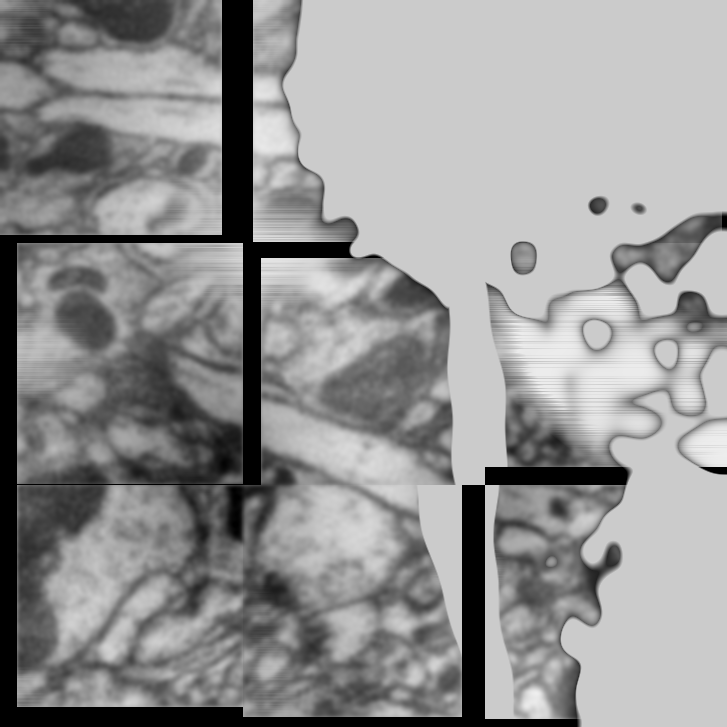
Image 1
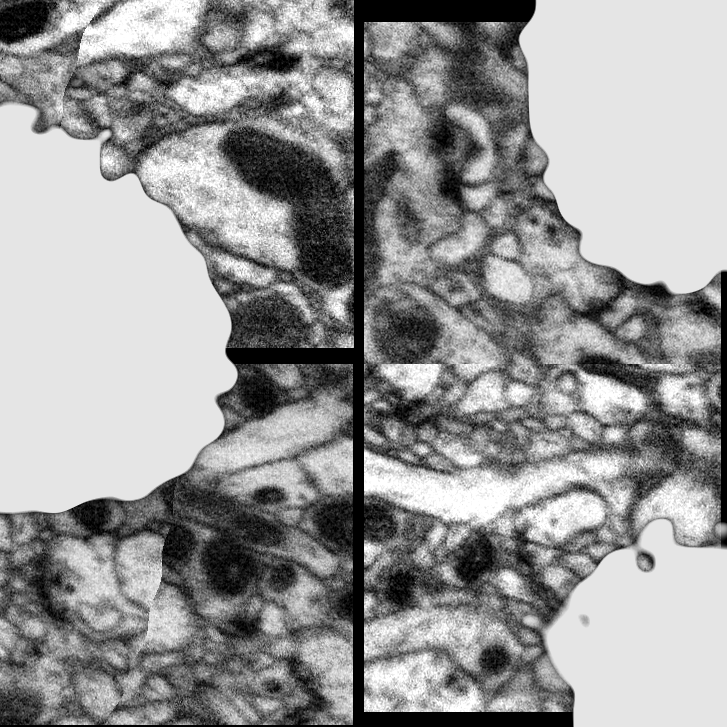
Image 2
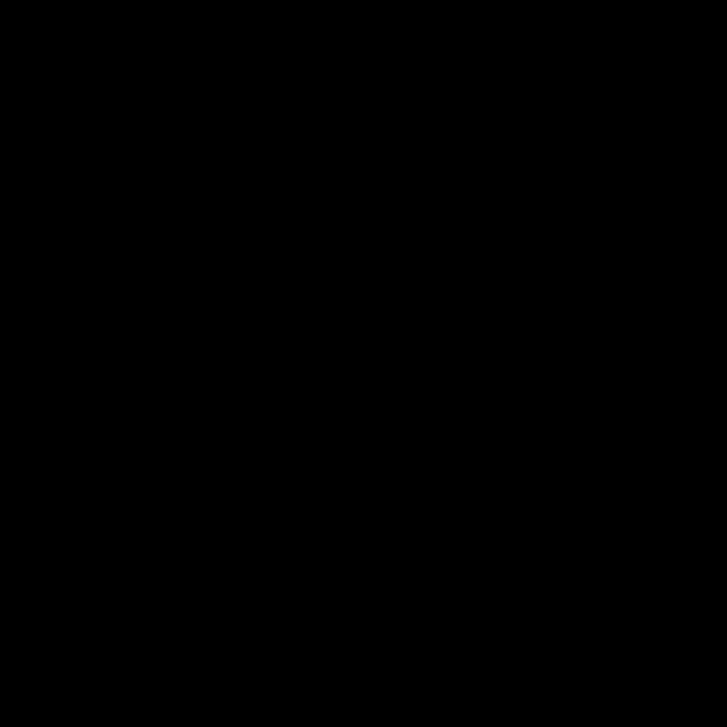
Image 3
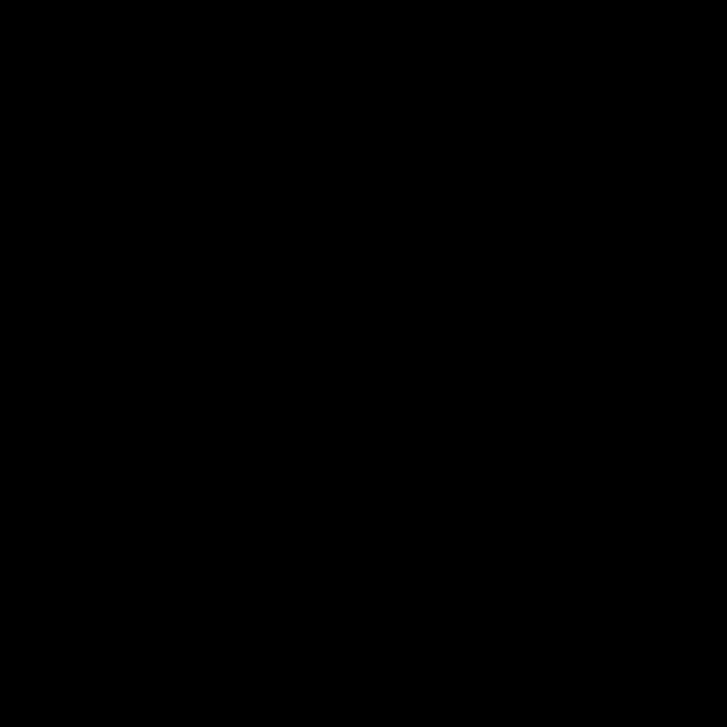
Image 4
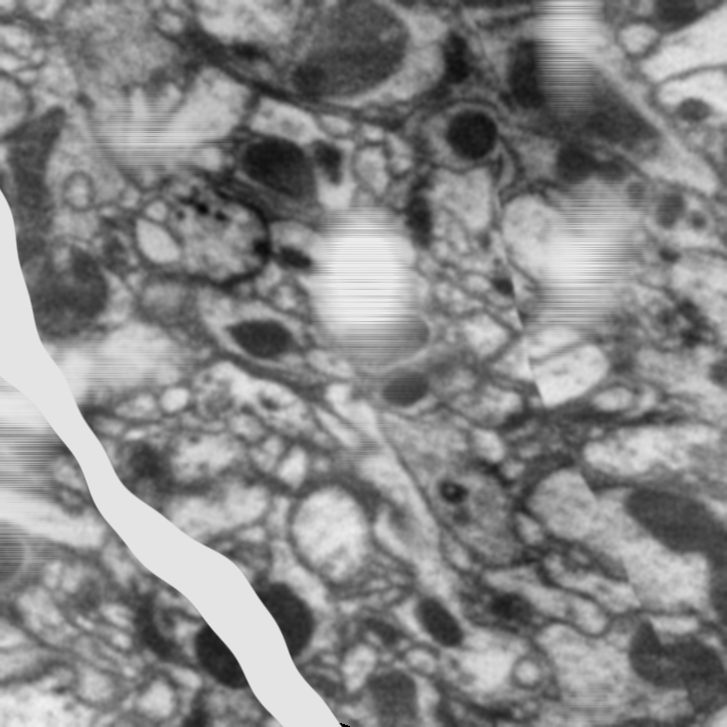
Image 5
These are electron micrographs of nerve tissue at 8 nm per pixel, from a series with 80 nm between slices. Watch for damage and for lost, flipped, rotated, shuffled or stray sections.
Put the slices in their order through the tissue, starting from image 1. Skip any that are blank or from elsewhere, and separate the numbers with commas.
1, 2, 5

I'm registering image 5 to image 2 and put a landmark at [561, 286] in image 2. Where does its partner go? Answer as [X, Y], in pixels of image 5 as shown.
[215, 257]

